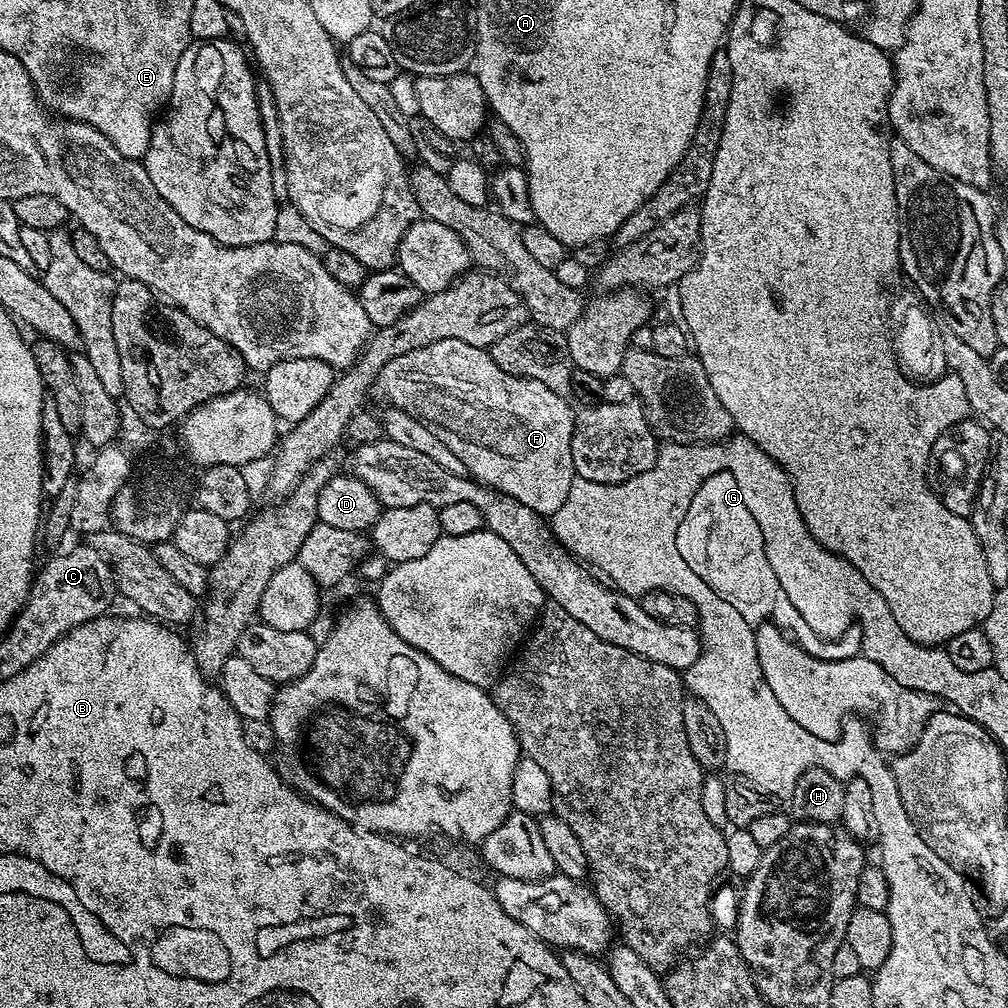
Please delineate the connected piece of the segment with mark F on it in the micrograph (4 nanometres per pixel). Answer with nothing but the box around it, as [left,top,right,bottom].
[378,338,576,518]

